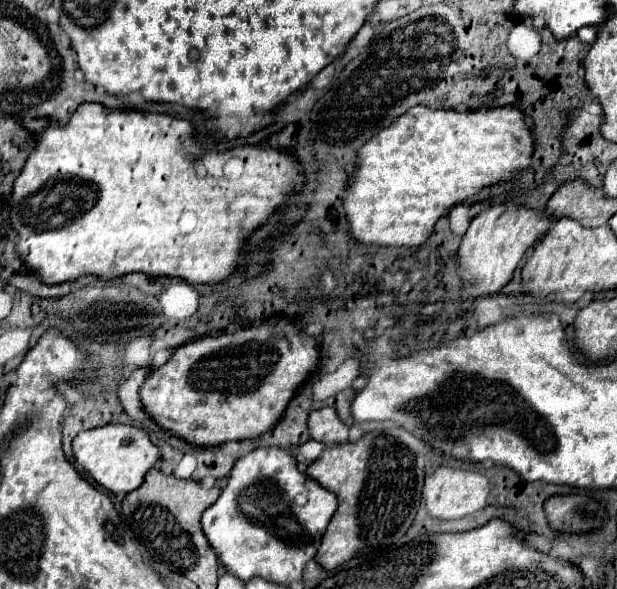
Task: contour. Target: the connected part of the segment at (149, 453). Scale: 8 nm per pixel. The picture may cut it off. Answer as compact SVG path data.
M103 425L103 427L81 431L73 439L73 451L75 451L75 459L83 465L83 469L89 471L89 475L99 485L103 485L113 493L121 493L121 491L129 493L137 489L143 483L145 473L161 457L157 445L149 439L149 435L135 425Z

